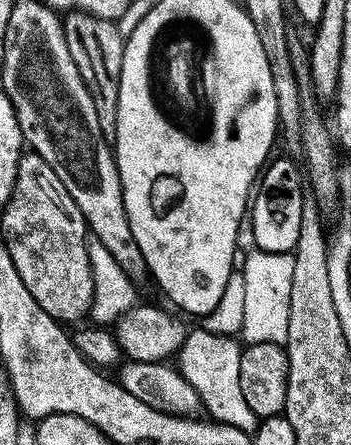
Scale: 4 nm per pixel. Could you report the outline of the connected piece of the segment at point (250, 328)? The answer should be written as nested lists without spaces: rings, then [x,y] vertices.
[[[253,249],[239,272],[244,282],[244,316],[240,338],[244,338],[246,344],[273,342],[283,345],[290,317],[293,255],[290,252]]]

